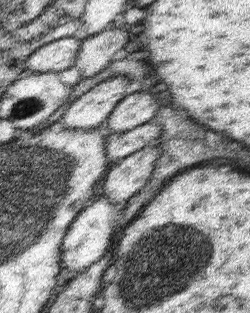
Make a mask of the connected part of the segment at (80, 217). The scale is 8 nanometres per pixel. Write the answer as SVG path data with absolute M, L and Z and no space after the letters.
M101 195L92 205L85 207L70 223L66 236L61 245L62 265L67 271L81 272L88 269L93 263L102 259L117 232L116 223L120 217L117 205L112 203L105 195Z

